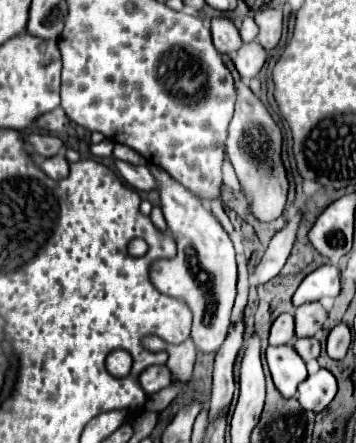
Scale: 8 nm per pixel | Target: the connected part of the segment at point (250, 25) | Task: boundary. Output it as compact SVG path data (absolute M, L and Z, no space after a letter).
M246 18L240 26L240 36L244 42L254 42L256 36L258 36L258 28L256 28L256 22L254 18Z

